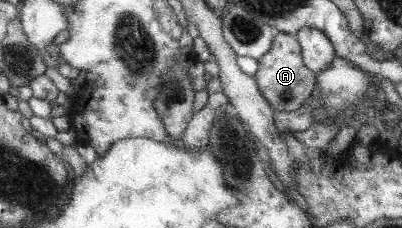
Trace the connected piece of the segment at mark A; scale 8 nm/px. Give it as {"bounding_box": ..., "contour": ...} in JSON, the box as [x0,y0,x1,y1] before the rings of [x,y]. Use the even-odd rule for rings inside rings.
{"bounding_box":[255,33,314,112],"contour":[[[274,33],[270,50],[267,50],[258,60],[255,75],[263,97],[273,111],[294,112],[302,100],[306,100],[314,90],[314,74],[307,69],[302,59],[302,50],[292,36],[284,33]]]}

